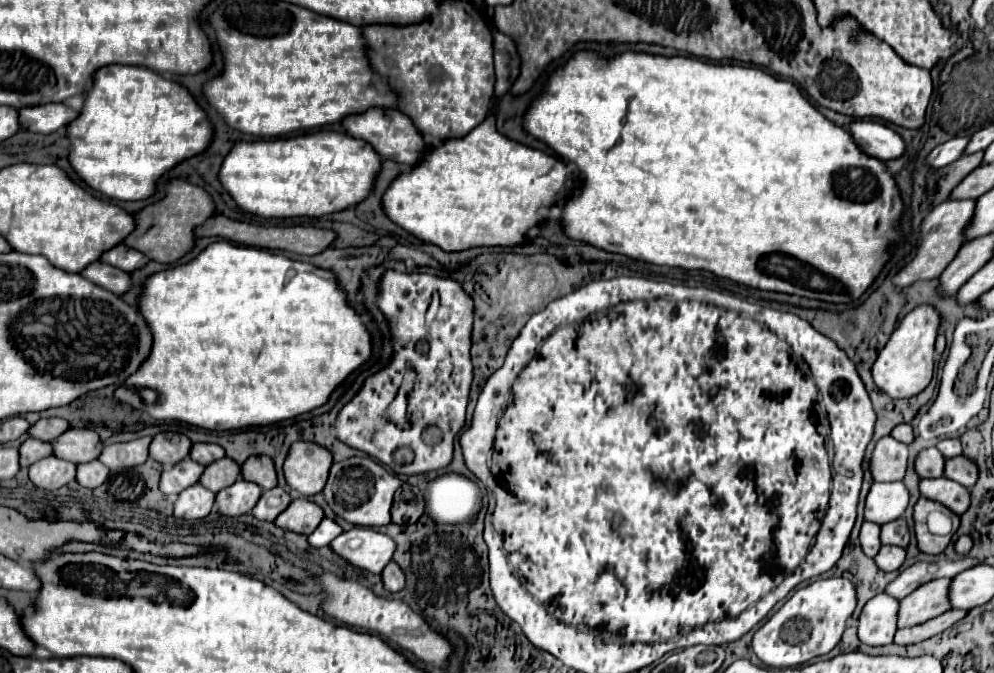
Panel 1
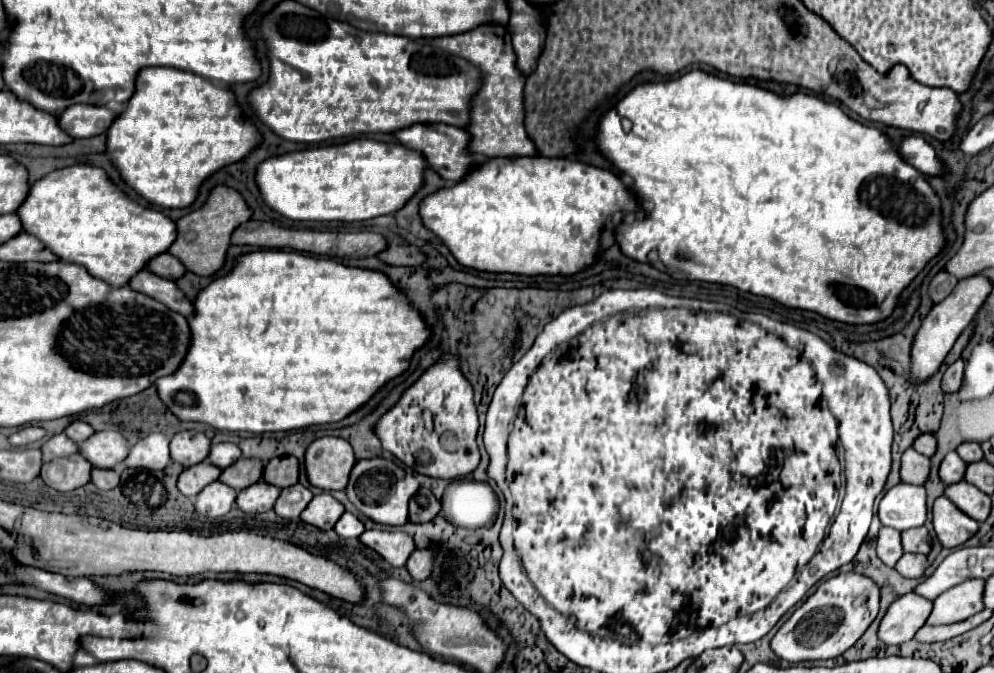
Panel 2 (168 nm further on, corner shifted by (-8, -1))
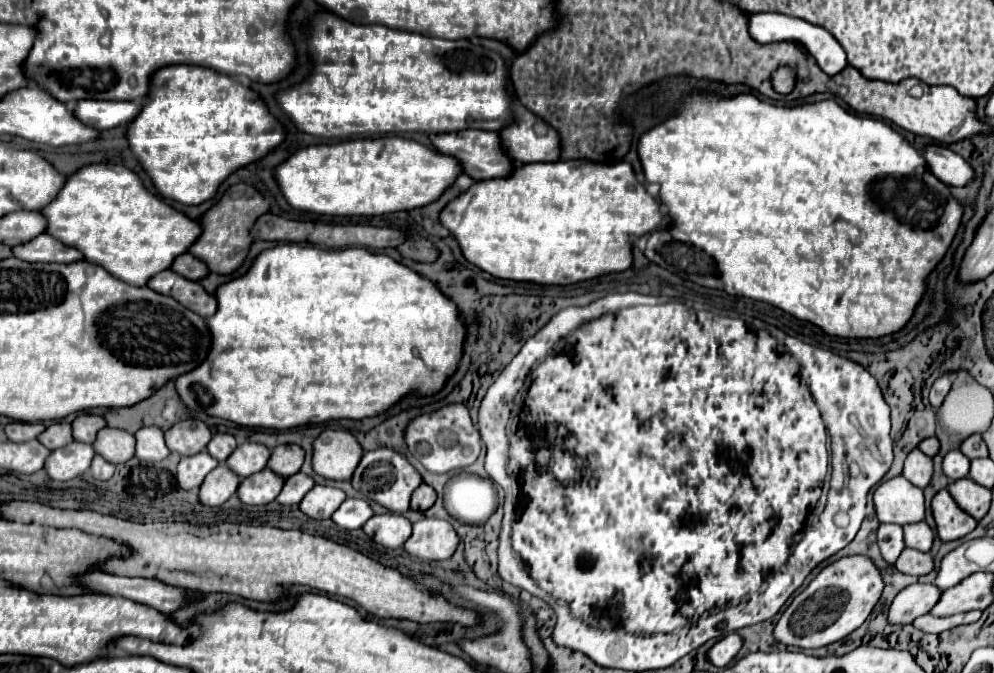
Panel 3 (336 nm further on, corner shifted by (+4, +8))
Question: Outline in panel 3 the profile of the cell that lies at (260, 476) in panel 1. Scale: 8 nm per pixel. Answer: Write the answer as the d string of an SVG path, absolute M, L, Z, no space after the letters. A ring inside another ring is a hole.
M279 445L271 449L267 467L281 477L289 477L299 471L299 467L303 465L303 459L305 459L305 453L299 445Z

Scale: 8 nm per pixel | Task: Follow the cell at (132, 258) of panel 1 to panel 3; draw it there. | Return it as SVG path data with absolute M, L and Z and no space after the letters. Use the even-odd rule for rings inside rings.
M183 253L183 255L175 257L173 263L171 263L171 271L179 273L181 277L191 279L191 281L197 281L197 279L201 279L201 277L207 275L205 263L197 261L197 257L191 257L189 253Z

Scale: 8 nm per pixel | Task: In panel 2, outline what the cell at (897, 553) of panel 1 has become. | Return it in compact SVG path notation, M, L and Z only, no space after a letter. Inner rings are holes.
M905 554L897 562L895 570L905 578L921 578L925 572L925 562L927 562L927 556L923 554Z

